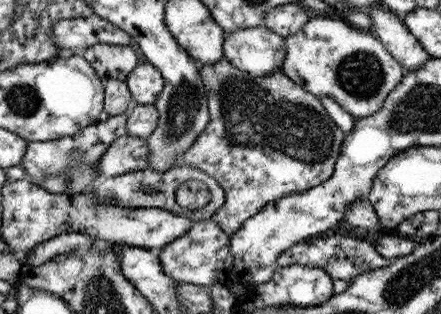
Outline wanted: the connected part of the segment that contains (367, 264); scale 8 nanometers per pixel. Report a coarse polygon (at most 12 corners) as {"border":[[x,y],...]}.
{"border":[[337,234],[280,253],[277,268],[321,268],[332,281],[391,265],[366,241]]}

